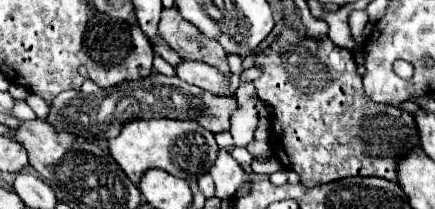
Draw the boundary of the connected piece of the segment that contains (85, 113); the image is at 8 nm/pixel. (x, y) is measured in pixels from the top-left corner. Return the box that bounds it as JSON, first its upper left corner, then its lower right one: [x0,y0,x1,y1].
[47,73,239,139]

